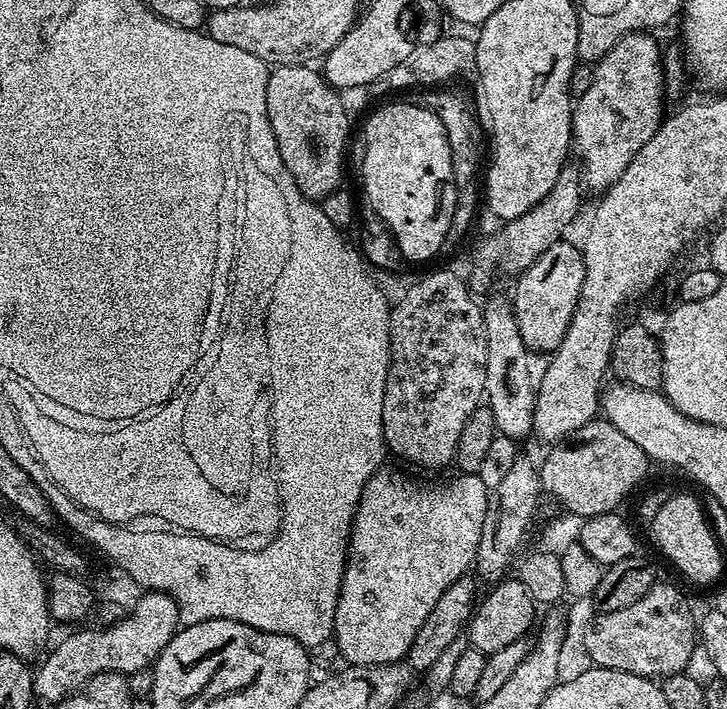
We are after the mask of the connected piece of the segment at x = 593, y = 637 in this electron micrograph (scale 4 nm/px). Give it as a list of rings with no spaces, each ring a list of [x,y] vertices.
[[[656,582],[648,593],[642,595],[638,602],[631,603],[620,610],[600,612],[588,624],[584,632],[584,652],[597,668],[609,668],[619,672],[629,672],[635,676],[663,678],[683,672],[692,660],[692,651],[698,648],[698,624],[692,620],[692,612],[684,601],[684,596],[672,584]]]

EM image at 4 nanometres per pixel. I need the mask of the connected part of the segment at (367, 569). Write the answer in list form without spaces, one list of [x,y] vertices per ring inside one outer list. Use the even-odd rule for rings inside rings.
[[[381,470],[370,477],[362,490],[356,513],[352,519],[352,530],[348,534],[348,560],[344,563],[338,606],[334,610],[334,626],[332,627],[334,645],[336,644],[344,662],[348,664],[392,664],[408,655],[410,646],[414,642],[414,634],[422,630],[422,622],[426,622],[430,610],[434,610],[434,602],[438,602],[438,598],[442,598],[442,594],[446,594],[446,590],[454,582],[465,579],[475,565],[479,542],[486,536],[484,519],[487,521],[489,516],[490,490],[478,474],[456,474],[453,480],[415,480],[414,477],[407,476],[404,472]]]

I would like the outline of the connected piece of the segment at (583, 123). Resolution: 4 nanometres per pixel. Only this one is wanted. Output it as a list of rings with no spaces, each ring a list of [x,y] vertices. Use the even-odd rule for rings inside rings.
[[[647,31],[630,32],[623,36],[606,55],[597,60],[592,72],[592,85],[575,101],[572,110],[572,148],[578,161],[583,183],[590,189],[606,190],[620,177],[622,170],[630,166],[634,154],[654,138],[660,129],[660,121],[665,119],[664,96],[666,81],[662,63],[662,48],[656,45],[655,35]]]

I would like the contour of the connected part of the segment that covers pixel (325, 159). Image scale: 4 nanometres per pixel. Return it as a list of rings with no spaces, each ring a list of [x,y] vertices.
[[[307,63],[273,67],[266,82],[266,114],[274,130],[274,142],[278,142],[278,154],[282,154],[282,162],[286,162],[286,170],[290,170],[298,190],[302,190],[307,200],[320,202],[341,187],[340,175],[344,172],[344,147],[348,144],[350,115],[343,109],[339,91],[317,69],[315,72],[312,68]]]

